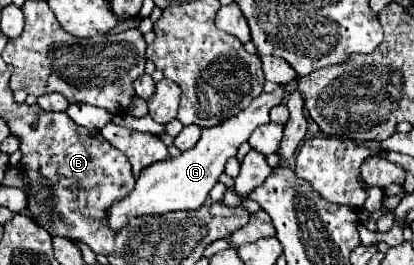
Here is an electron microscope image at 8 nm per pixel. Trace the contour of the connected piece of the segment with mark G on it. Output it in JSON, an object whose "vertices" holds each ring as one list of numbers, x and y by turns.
{"vertices":[[281,84,273,92,261,92,245,110,235,114,233,118,221,122,219,126,201,130,201,138,195,144,195,148,183,152,177,158,169,158,163,162,155,162,153,166,145,168,141,176,137,178,137,184,133,192,123,198,121,202,115,202,109,210,107,222,113,232,121,230,125,226,125,220,141,216,141,214,165,214,165,212,177,212,177,210,199,210,209,194,209,190,217,184,219,176,225,170,225,164,229,158,233,158,243,142,249,140,251,132,269,122,269,112,273,106,281,104,287,96,287,84]]}

